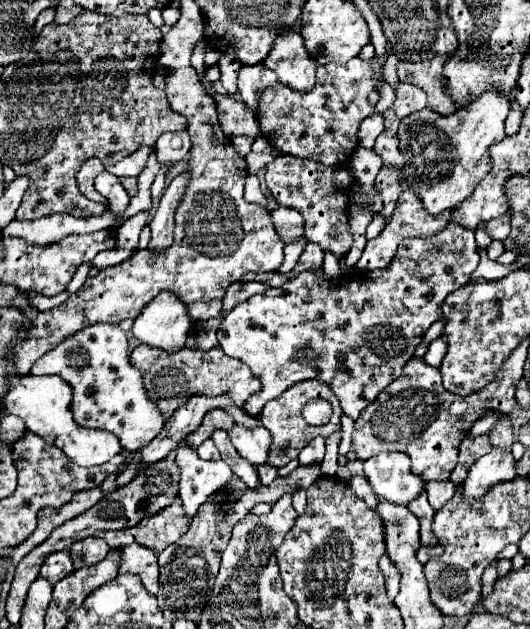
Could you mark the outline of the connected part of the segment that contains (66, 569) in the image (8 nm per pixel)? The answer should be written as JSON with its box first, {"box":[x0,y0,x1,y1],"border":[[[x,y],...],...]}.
{"box":[39,550,73,586],"border":[[[61,550],[61,552],[53,552],[41,566],[39,576],[45,578],[51,586],[55,586],[61,578],[65,578],[69,572],[73,572],[73,564],[69,558],[69,550]]]}

